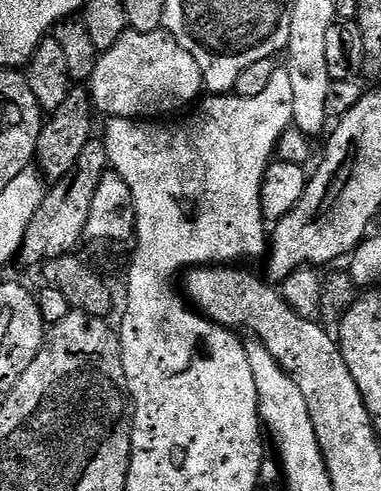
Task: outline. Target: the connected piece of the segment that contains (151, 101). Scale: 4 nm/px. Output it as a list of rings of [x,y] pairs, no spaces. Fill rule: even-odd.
[[[129,31],[118,39],[118,43],[114,43],[114,47],[103,50],[97,56],[90,82],[90,100],[95,112],[105,113],[108,119],[160,119],[184,111],[179,109],[186,108],[188,104],[191,106],[203,89],[204,80],[198,63],[194,63],[194,55],[190,55],[190,51],[186,51],[186,47],[177,43],[168,32]]]

